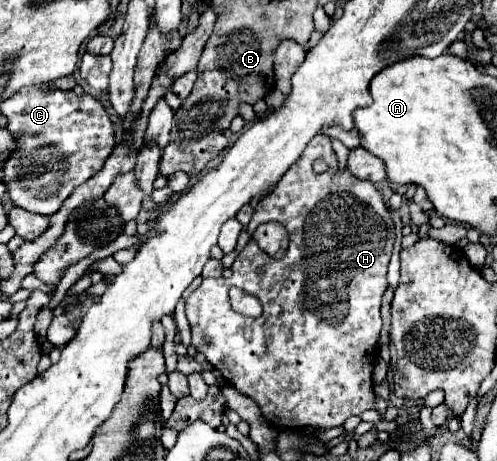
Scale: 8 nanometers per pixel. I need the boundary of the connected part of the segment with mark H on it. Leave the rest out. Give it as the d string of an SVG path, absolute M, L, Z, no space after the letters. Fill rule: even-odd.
M317 134L303 152L303 158L283 174L271 194L259 200L247 226L249 234L263 222L279 222L289 232L289 248L281 260L263 252L251 238L233 262L231 278L205 278L201 286L185 300L193 346L219 370L223 380L241 394L253 398L263 416L275 428L333 428L349 416L361 414L373 406L373 364L377 360L377 342L381 332L381 298L387 290L387 266L395 242L395 224L381 192L373 182L361 180L349 170L339 168L331 138ZM315 160L325 160L329 168L323 174L313 170ZM229 286L237 286L257 296L263 314L249 318L237 314L227 298Z

